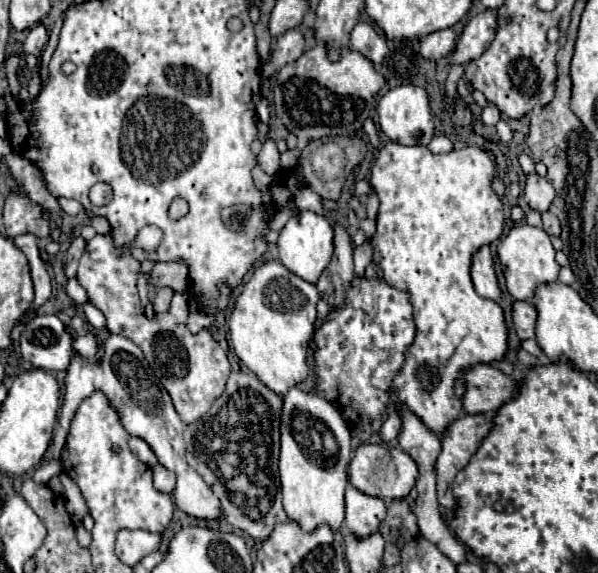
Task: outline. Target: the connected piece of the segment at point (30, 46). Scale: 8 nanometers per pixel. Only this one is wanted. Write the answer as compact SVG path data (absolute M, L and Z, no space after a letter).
M43 25L33 27L33 29L29 31L25 43L23 43L23 53L25 53L25 55L31 53L31 55L35 55L35 57L41 57L41 51L43 51L47 39L49 39L49 37L47 37L47 29L45 29Z

